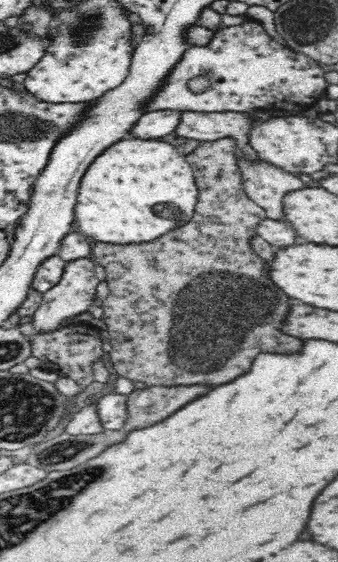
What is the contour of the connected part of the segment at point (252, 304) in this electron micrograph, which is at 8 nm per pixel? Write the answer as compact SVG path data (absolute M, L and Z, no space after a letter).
M223 137L215 141L199 142L198 146L185 156L185 159L191 164L194 177L198 188L198 202L191 221L169 231L154 242L129 245L106 244L103 242L95 242L93 247L93 257L95 264L103 265L106 270L106 282L108 283L109 294L102 302L104 309L104 322L107 325L105 337L109 339L113 345L113 350L109 352L110 363L114 366L116 373L133 381L141 381L147 386L163 386L165 387L181 387L181 385L221 385L221 383L229 383L241 375L245 375L251 367L251 361L261 353L261 351L281 351L281 353L291 353L291 351L301 351L303 349L303 341L284 332L284 324L289 317L285 317L287 313L287 295L283 295L283 291L279 291L279 287L271 281L271 277L267 277L267 263L261 261L255 253L251 253L253 235L257 236L258 225L260 221L267 219L266 211L257 205L252 199L249 199L244 190L245 180L243 173L237 165L238 159L235 157L235 149L237 149L237 140L233 137Z

